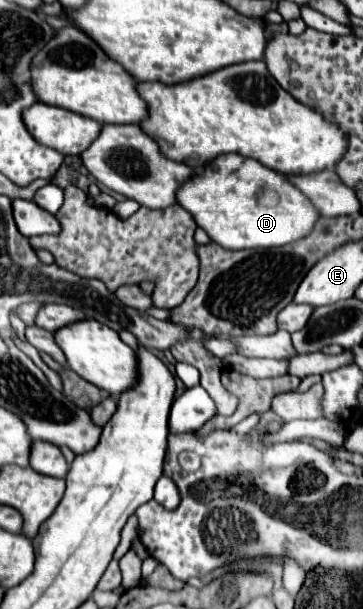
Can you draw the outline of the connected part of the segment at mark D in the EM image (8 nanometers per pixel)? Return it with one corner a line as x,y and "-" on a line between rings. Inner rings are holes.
216,157
216,161
208,161
202,173
180,185
176,203
188,209
196,225
226,249
288,245
306,237
318,221
318,213
308,197
290,185
284,175
264,169
258,161
244,161
244,157

